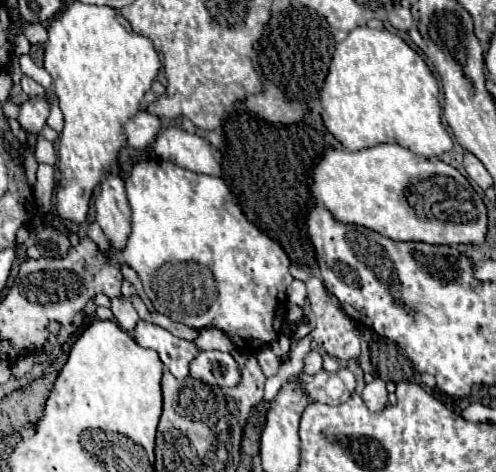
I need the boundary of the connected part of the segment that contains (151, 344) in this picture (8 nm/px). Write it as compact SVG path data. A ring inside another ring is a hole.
M139 321L139 325L133 331L133 337L141 347L155 349L159 353L163 365L177 379L185 379L189 375L189 363L199 353L197 347L193 347L193 343L179 339L179 337L171 335L167 329L161 329L161 327L157 327L153 323L145 323L145 321Z

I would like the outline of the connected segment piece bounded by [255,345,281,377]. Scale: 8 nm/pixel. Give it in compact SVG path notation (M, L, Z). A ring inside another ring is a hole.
M265 345L265 347L261 347L261 351L257 351L255 353L255 357L257 357L257 361L261 363L261 369L263 369L263 373L267 375L267 377L273 377L273 375L277 375L277 371L279 371L279 359L277 359L277 355L271 351L271 347L269 345Z

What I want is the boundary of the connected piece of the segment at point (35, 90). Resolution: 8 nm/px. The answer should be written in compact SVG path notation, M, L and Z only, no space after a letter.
M23 75L23 77L21 77L21 87L23 87L23 91L25 91L29 97L45 93L45 89L43 89L39 83L35 83L31 77L27 77L27 75Z

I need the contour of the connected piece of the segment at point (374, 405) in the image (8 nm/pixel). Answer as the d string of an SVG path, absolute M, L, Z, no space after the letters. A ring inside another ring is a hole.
M373 379L369 385L363 389L363 401L369 411L381 411L387 405L387 389L383 379Z

